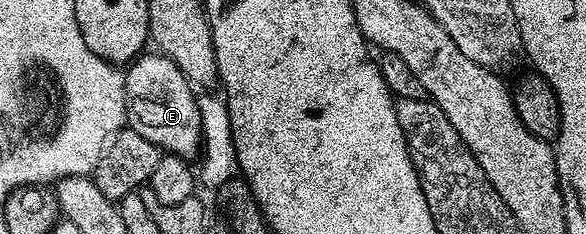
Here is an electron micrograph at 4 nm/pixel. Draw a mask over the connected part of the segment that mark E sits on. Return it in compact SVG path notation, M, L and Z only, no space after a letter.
M152 52L138 56L125 73L124 111L128 128L143 135L143 139L151 139L151 143L155 143L166 154L196 158L202 148L202 137L194 86L170 57Z

